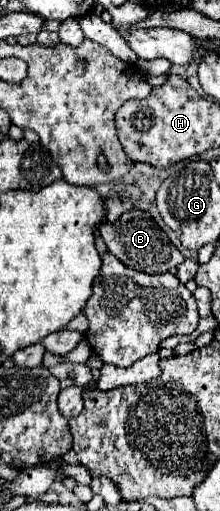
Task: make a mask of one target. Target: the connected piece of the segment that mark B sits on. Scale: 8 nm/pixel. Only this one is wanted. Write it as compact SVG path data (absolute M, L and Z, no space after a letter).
M130 209L118 217L114 223L102 223L98 227L98 233L108 245L108 251L118 257L124 265L142 271L142 273L166 273L176 271L176 267L184 261L184 255L172 245L168 235L156 225L156 221L142 209Z

